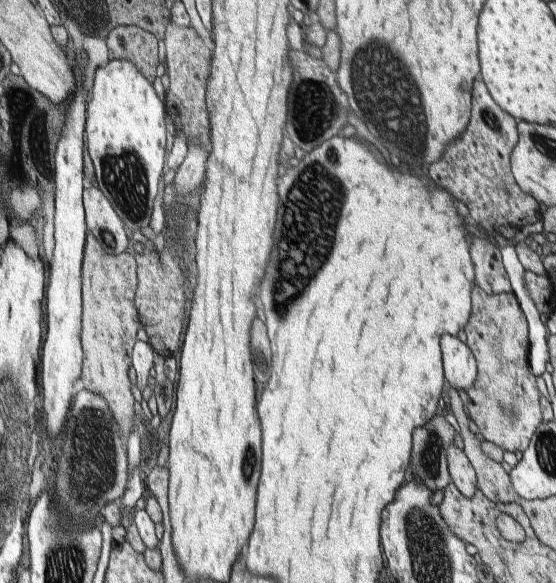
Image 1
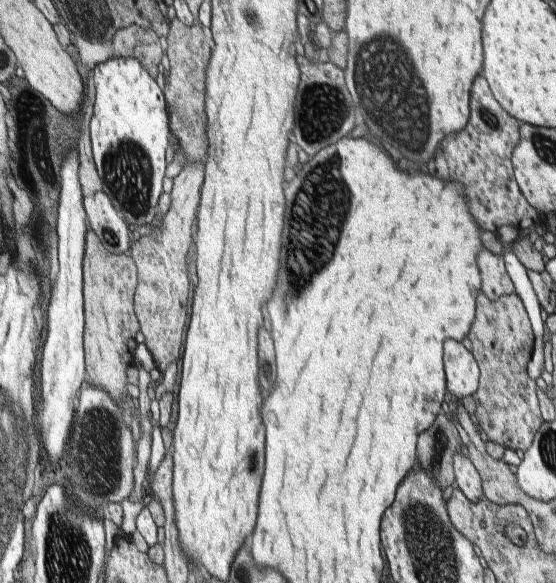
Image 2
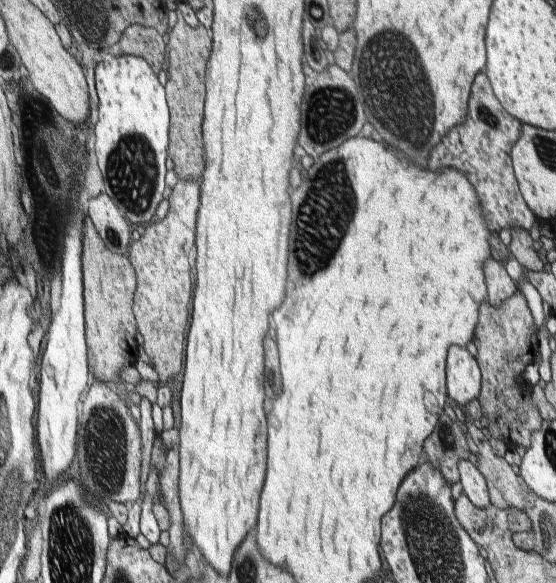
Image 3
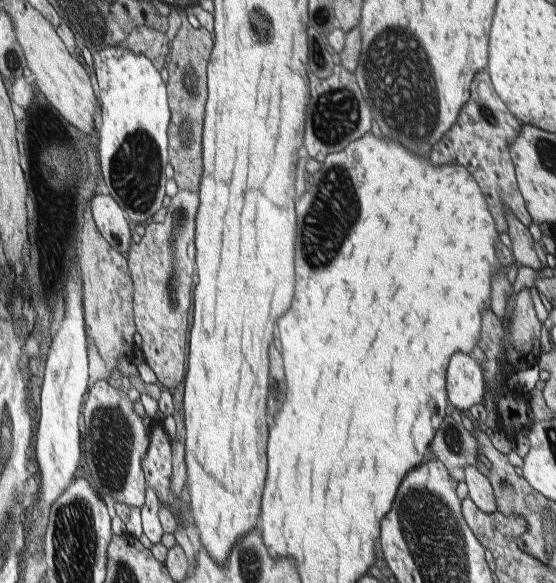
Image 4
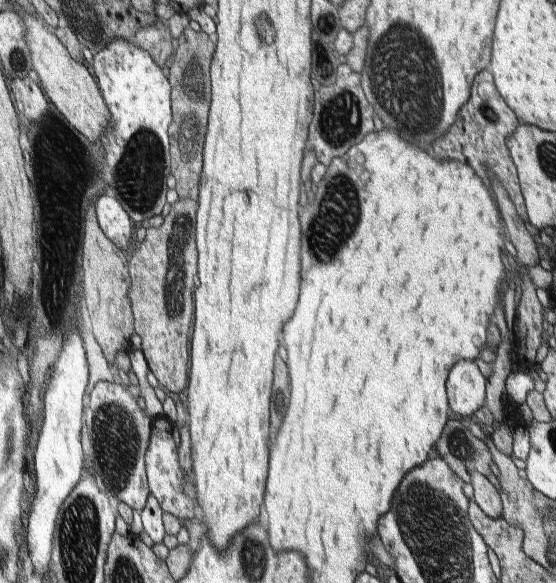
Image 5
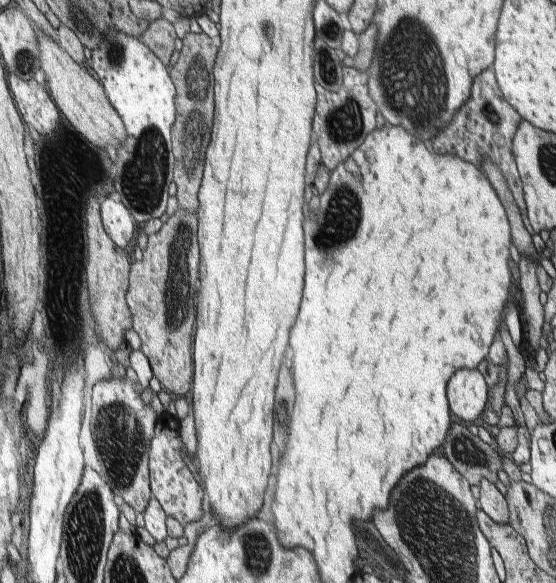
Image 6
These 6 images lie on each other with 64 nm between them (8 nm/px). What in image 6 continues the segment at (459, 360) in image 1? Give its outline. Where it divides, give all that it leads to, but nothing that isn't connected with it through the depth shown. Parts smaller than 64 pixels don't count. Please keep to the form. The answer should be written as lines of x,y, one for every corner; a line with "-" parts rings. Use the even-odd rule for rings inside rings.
469,368
457,370
451,376
449,386
447,386
447,402
451,402
451,414
455,414
457,420
463,424
475,422
479,418
481,410
487,406
487,388
489,386
477,368
475,370
469,370

